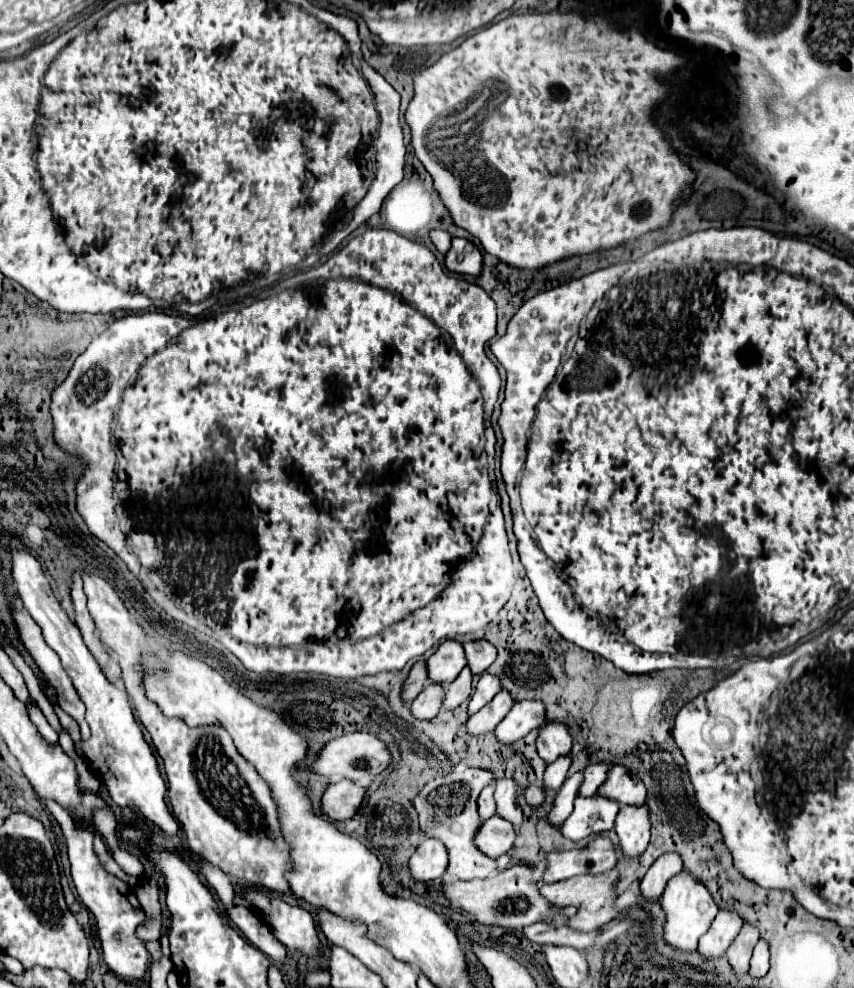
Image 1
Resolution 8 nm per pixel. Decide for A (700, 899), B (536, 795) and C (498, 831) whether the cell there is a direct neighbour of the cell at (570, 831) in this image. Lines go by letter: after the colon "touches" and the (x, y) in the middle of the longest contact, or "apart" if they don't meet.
A: apart
B: apart
C: apart

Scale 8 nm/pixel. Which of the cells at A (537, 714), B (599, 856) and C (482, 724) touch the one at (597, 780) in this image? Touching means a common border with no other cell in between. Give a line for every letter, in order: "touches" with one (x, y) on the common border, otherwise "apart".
A: apart
B: apart
C: apart

